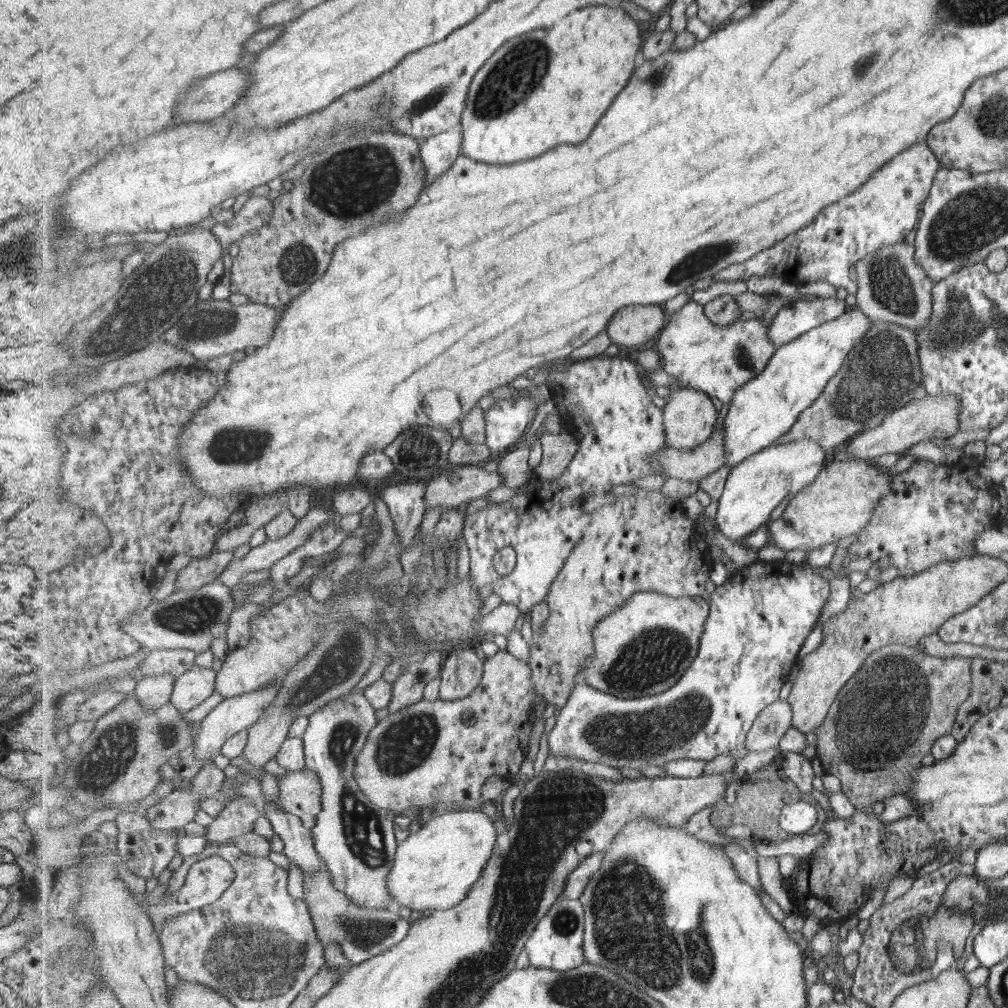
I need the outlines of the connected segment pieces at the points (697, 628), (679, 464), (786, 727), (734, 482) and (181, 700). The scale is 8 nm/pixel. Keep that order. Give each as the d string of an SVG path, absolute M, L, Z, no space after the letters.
M637 592L625 602L623 608L611 612L595 626L595 658L585 662L582 680L601 692L623 698L655 696L670 690L694 663L709 615L710 602L701 596L673 597L658 592Z
M725 430L714 431L709 439L695 449L665 448L651 461L661 463L666 476L699 481L727 465Z
M777 699L759 714L747 738L748 752L777 748L781 738L792 728L793 712L788 699Z
M799 440L789 444L773 444L735 465L726 480L725 491L718 504L714 525L728 539L740 541L768 524L773 509L787 496L797 495L813 483L829 463L830 454L817 440Z
M194 665L191 670L177 677L171 704L183 713L187 713L203 705L215 692L217 672L211 667Z

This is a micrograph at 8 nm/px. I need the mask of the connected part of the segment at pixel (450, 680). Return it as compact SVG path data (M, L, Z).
M477 647L451 652L441 670L440 699L466 699L482 682L484 667Z

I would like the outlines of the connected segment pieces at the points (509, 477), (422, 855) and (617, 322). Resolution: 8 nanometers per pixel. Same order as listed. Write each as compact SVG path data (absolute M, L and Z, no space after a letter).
M535 438L521 440L499 460L497 469L505 478L505 486L516 489L531 480L533 473L529 468L529 452L534 440Z
M449 811L421 825L398 845L387 890L396 905L413 911L447 910L460 905L481 879L499 834L493 820L481 811Z
M631 305L611 318L607 333L615 344L637 346L660 336L659 332L666 327L668 319L669 315L662 306Z

